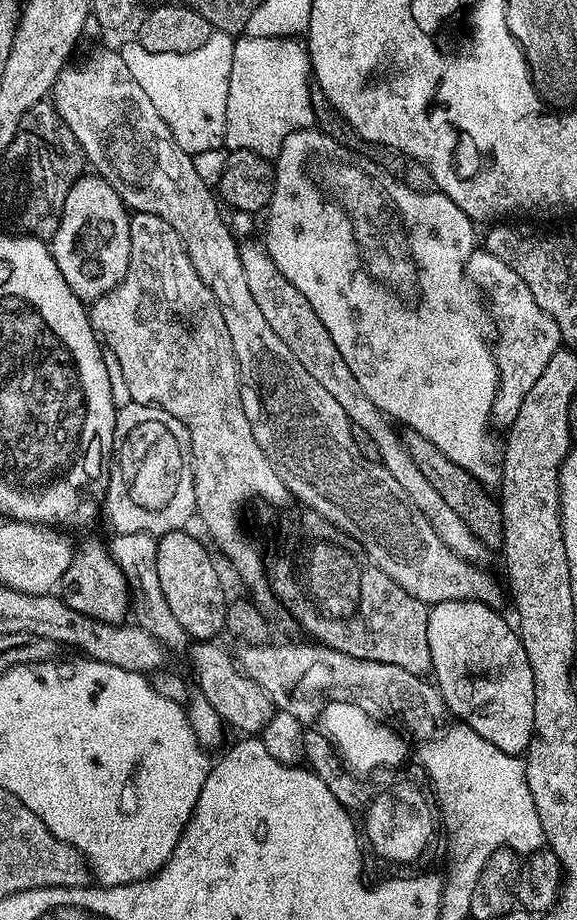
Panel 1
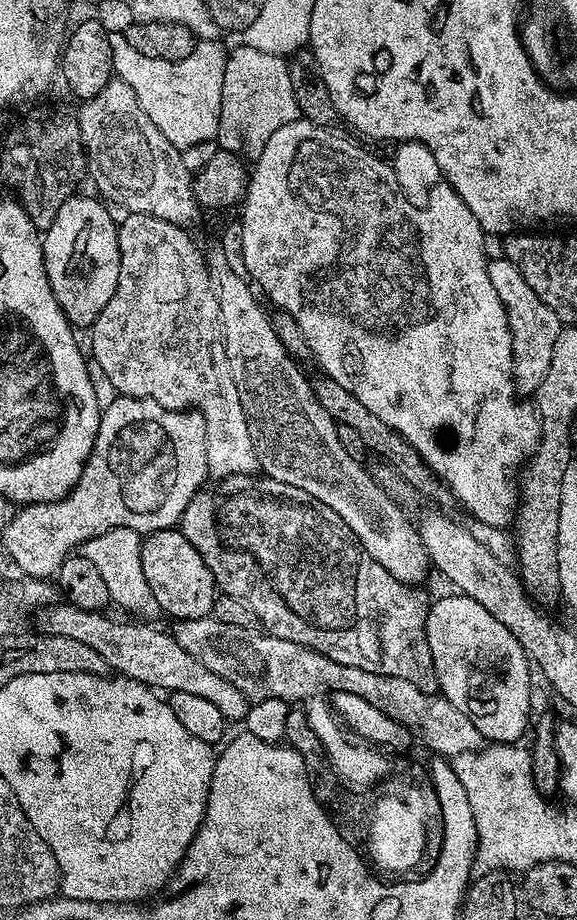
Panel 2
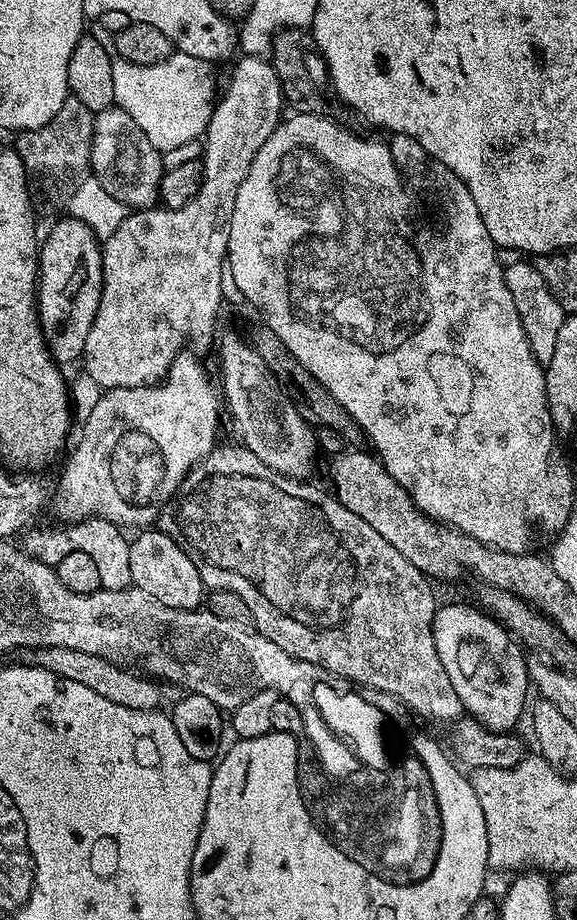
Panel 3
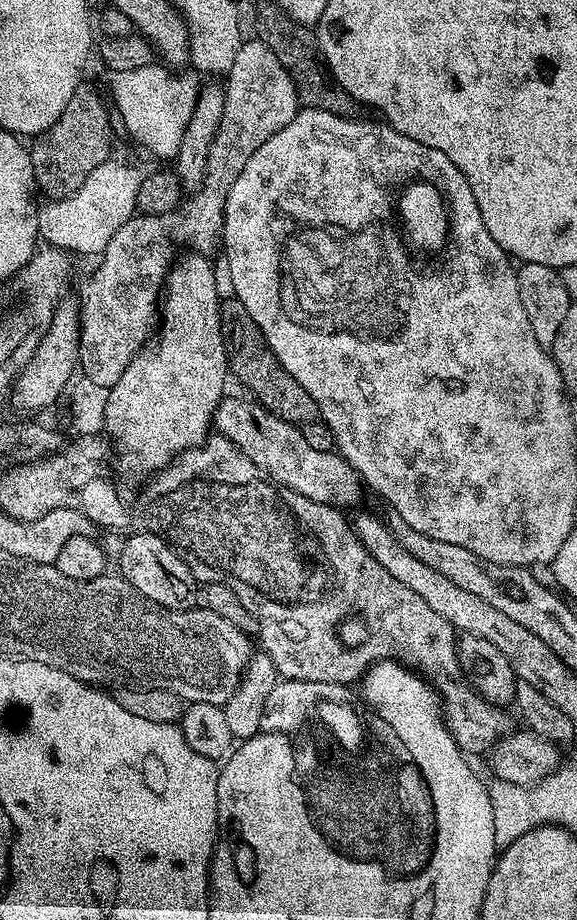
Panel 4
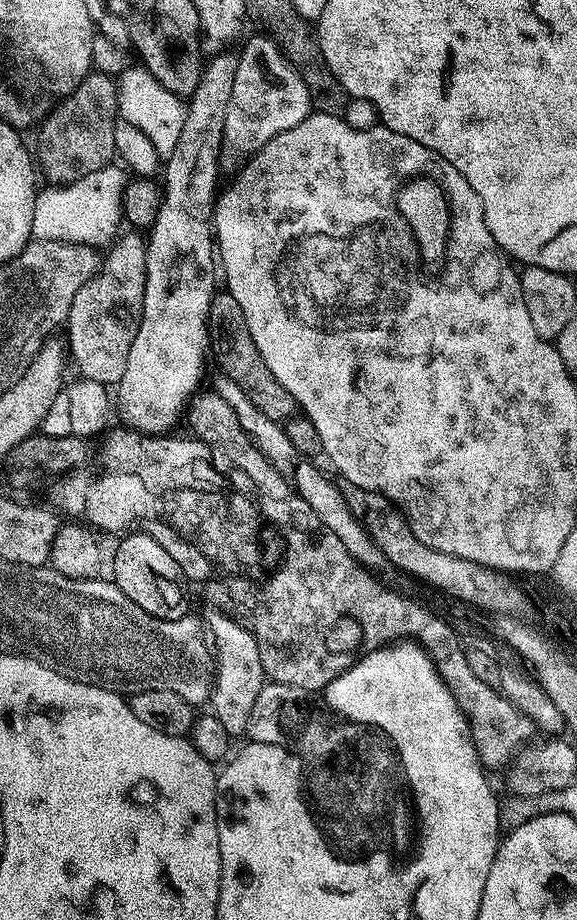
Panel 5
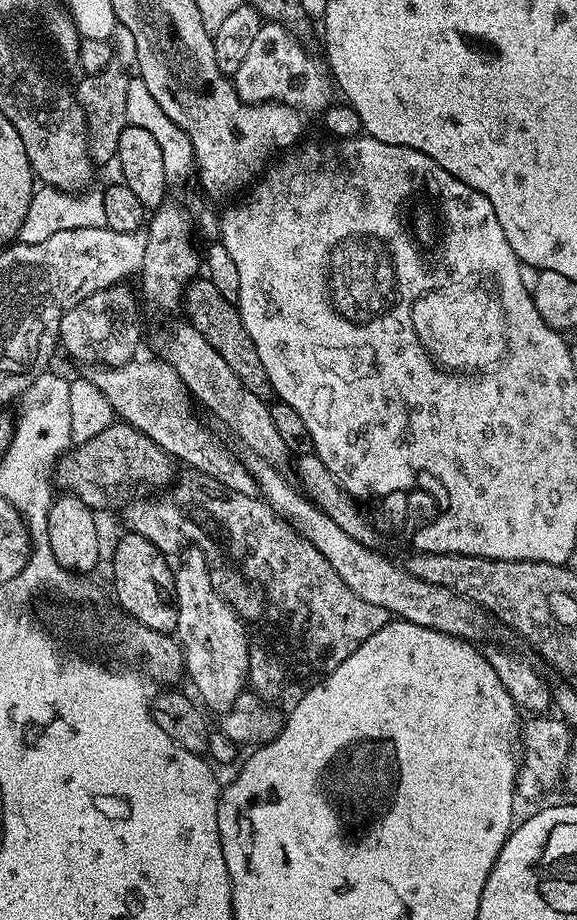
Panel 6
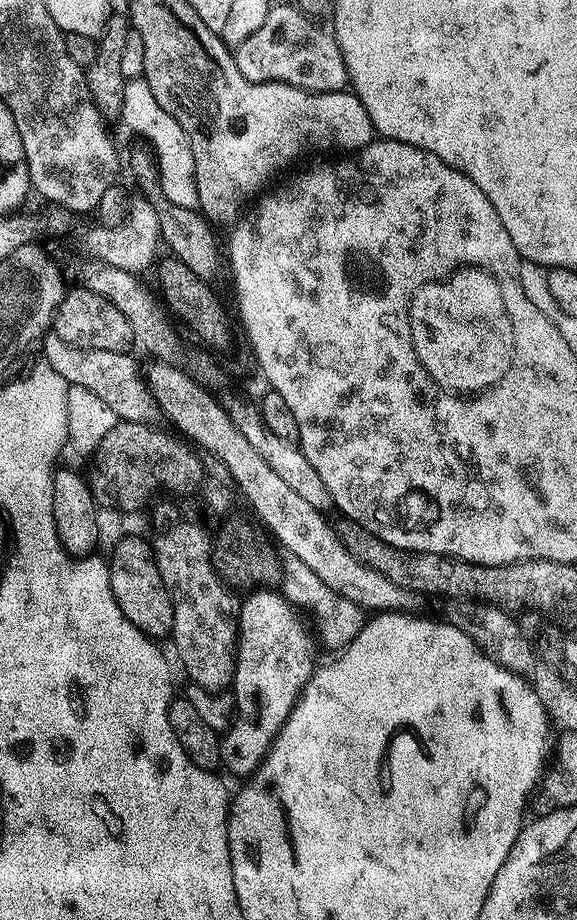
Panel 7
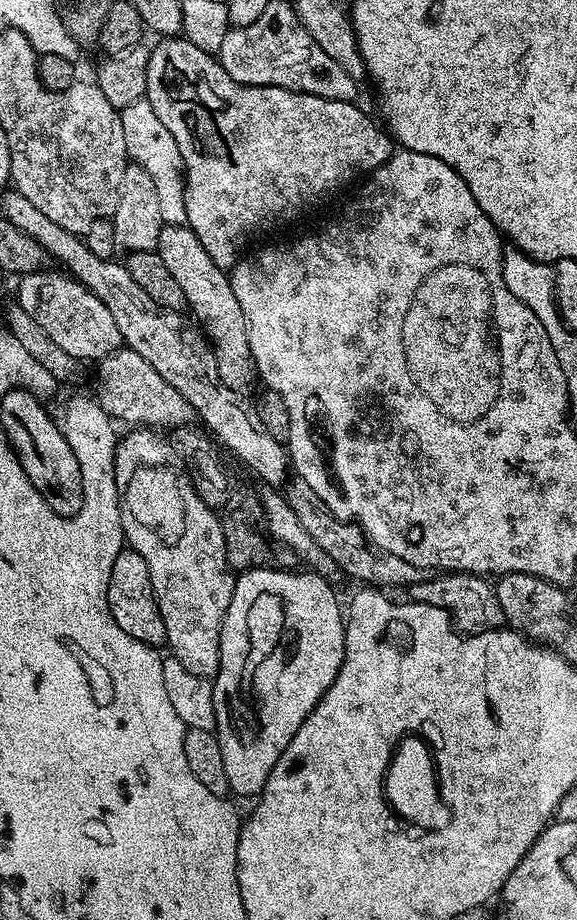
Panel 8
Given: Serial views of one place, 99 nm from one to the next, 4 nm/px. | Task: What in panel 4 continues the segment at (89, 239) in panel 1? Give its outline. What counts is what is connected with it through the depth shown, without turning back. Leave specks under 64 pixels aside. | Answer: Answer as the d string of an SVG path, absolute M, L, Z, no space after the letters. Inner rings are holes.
M65 298L54 310L50 330L42 334L38 350L34 350L30 362L16 377L16 383L10 389L10 401L20 412L40 412L43 408L50 407L60 395L65 395L79 363L80 305L75 299Z

